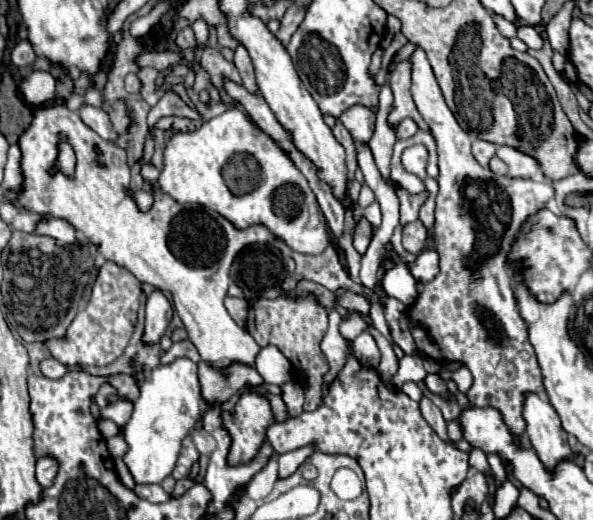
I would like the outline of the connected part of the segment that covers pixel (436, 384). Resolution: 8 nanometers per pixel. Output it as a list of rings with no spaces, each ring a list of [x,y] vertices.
[[[429,374],[429,376],[425,378],[425,384],[427,384],[427,388],[429,388],[431,392],[435,392],[435,394],[443,394],[443,396],[449,396],[447,382],[445,382],[443,378],[439,378],[437,374]]]

